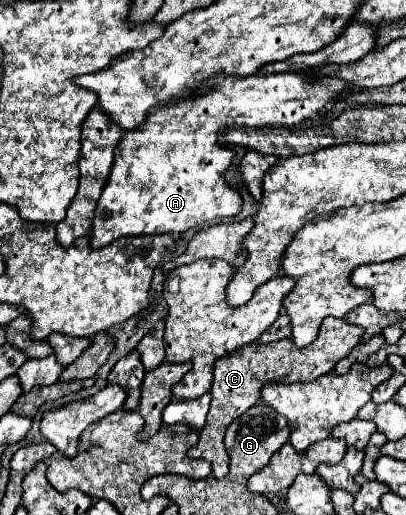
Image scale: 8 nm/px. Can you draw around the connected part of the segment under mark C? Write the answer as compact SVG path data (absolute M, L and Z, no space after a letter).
M325 318L319 330L319 336L313 344L307 348L297 348L289 340L279 340L271 344L249 344L241 350L221 358L213 366L213 386L211 386L211 408L207 414L207 424L199 432L199 442L187 452L187 458L203 458L209 460L213 466L215 478L225 478L229 474L229 456L223 446L223 436L227 426L241 414L245 414L257 400L263 384L269 382L281 382L281 384L293 384L293 382L309 382L317 380L323 374L329 374L335 364L349 356L353 346L359 344L361 330L357 326L341 320L341 318Z

